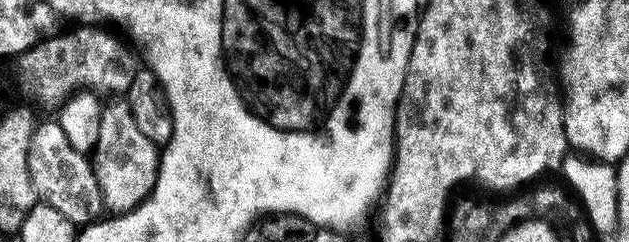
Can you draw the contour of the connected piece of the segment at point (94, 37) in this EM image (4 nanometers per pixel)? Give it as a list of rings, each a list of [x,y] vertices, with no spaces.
[[[76,26],[73,32],[64,32],[49,40],[48,37],[41,39],[39,44],[19,54],[24,60],[24,76],[17,77],[19,80],[32,80],[32,96],[36,96],[36,100],[44,100],[44,104],[56,104],[56,100],[64,102],[64,96],[71,99],[68,92],[80,88],[80,84],[92,84],[98,94],[127,93],[134,73],[133,49],[100,28],[84,27],[88,26]]]

